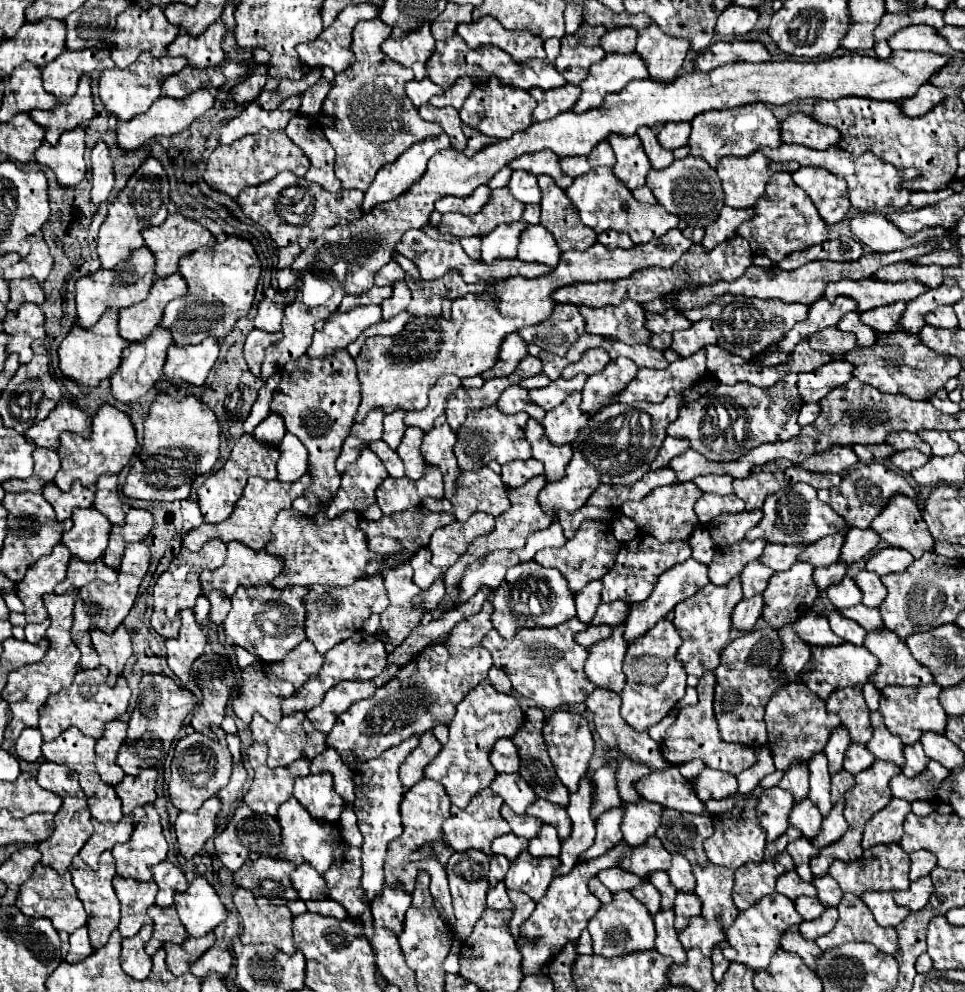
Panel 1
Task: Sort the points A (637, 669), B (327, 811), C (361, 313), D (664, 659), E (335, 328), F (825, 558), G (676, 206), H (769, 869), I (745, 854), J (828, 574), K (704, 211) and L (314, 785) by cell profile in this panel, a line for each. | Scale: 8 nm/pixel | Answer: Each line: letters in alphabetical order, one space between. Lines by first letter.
A D
B L
C E
F
G K
H
I
J

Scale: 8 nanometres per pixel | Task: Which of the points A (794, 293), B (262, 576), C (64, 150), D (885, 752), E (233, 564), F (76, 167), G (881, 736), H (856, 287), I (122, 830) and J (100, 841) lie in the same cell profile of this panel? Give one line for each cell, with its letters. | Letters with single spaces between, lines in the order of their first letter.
A
B E
C F
D G
H
I J

